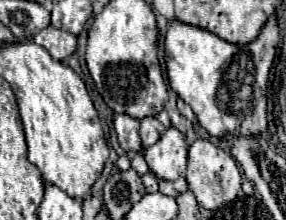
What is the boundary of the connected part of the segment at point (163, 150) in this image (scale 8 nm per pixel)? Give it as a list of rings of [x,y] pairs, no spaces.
[[[174,126],[166,128],[166,132],[160,136],[160,140],[144,150],[144,158],[150,166],[150,172],[156,178],[176,180],[176,178],[184,176],[186,162],[188,162],[186,136],[180,130],[176,130]]]

